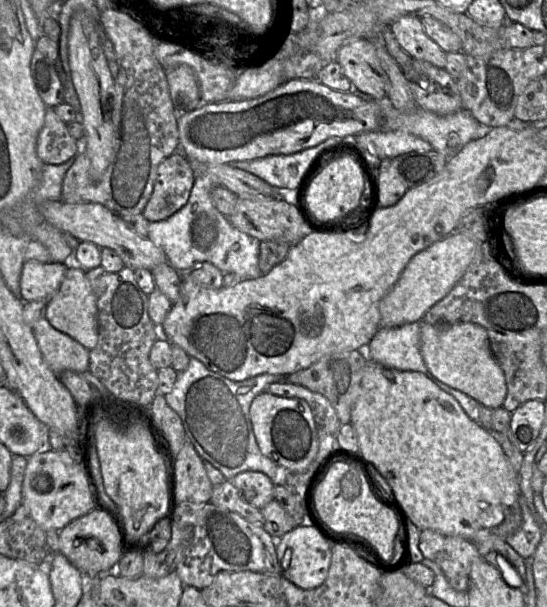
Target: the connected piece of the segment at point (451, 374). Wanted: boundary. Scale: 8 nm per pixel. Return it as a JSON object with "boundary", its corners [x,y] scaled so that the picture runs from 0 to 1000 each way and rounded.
{"boundary":[[[857,530],[770,532],[768,578],[781,608],[801,626],[898,675],[918,669],[927,644],[923,621],[899,585],[887,540]]]}

